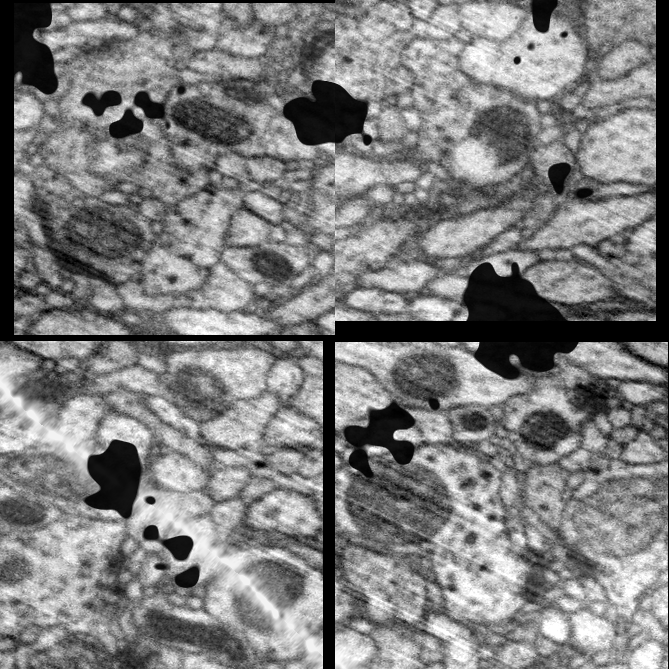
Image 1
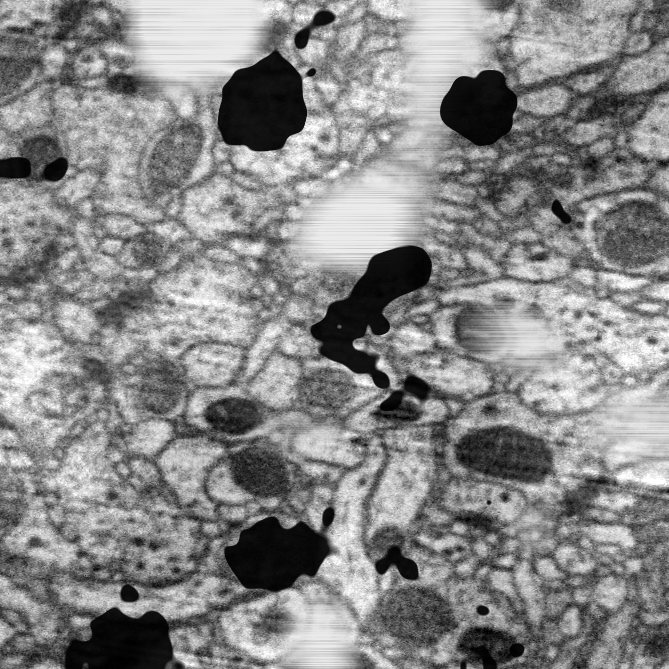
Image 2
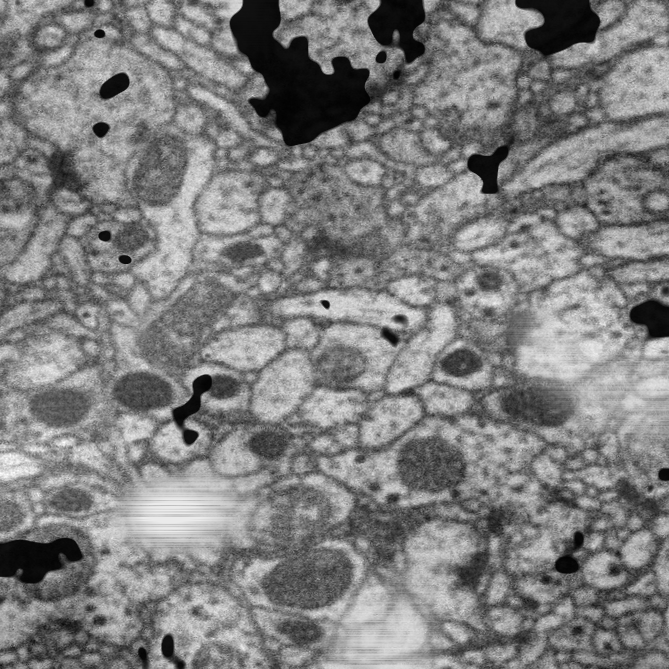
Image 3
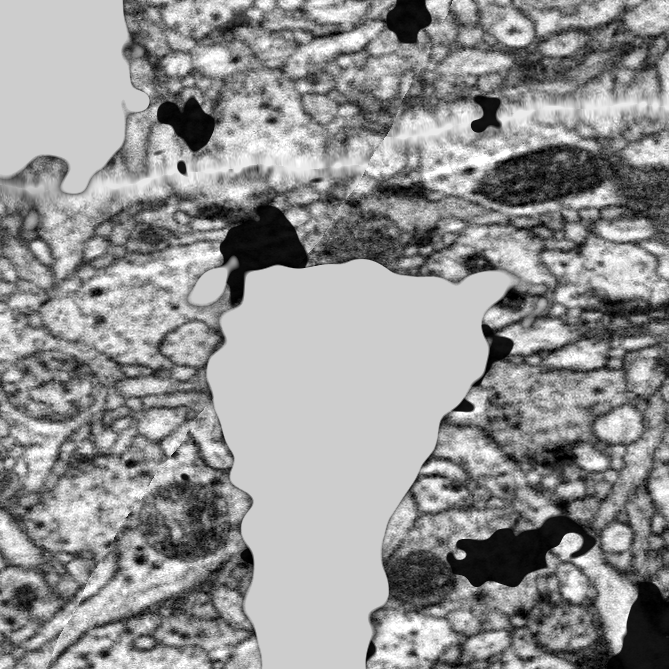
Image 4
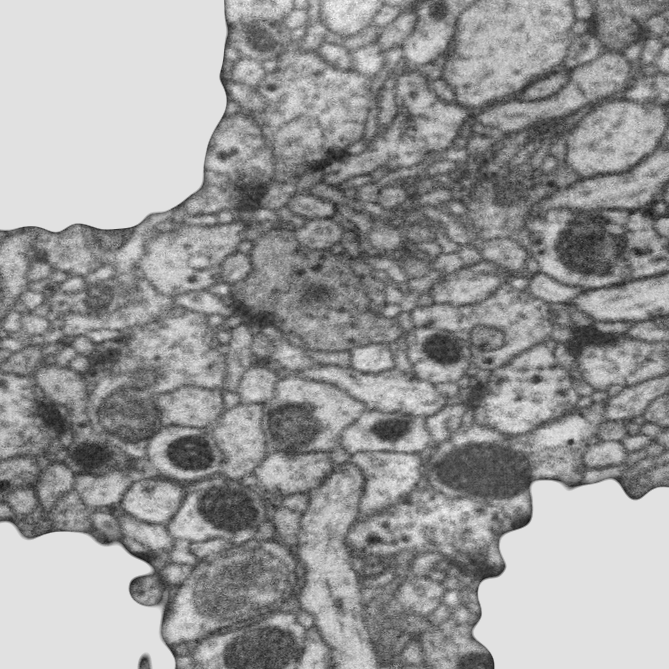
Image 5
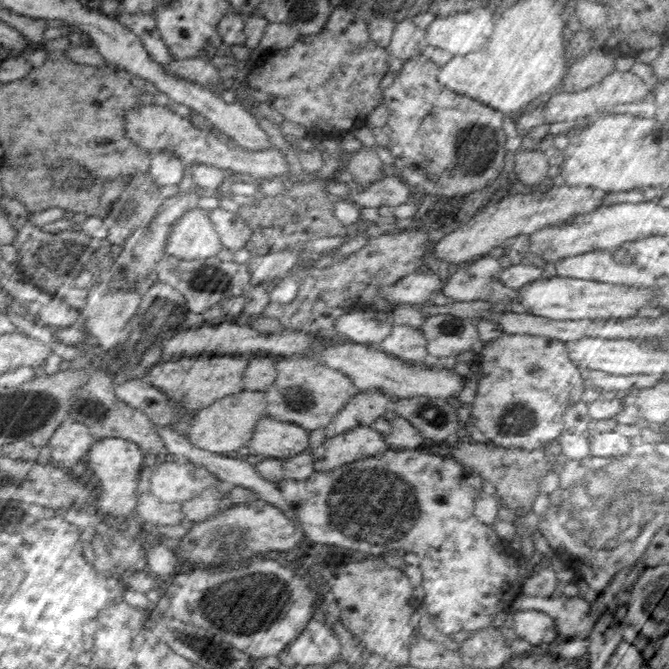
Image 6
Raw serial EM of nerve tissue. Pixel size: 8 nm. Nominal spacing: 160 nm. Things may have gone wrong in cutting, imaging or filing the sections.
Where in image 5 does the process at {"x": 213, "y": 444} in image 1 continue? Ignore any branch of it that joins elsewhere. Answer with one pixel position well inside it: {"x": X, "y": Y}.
{"x": 240, "y": 435}

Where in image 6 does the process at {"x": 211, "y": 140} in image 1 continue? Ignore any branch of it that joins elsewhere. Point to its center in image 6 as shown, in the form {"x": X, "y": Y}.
{"x": 154, "y": 128}

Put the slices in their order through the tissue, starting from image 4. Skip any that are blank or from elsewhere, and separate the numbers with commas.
4, 2, 5, 3, 6, 1

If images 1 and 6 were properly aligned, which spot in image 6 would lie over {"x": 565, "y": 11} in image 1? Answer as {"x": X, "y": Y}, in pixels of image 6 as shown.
{"x": 532, "y": 27}

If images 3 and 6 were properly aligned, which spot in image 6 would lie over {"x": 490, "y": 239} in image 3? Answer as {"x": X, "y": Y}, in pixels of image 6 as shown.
{"x": 451, "y": 286}

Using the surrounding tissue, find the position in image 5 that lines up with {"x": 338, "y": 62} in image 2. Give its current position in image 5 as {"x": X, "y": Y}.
{"x": 282, "y": 94}

